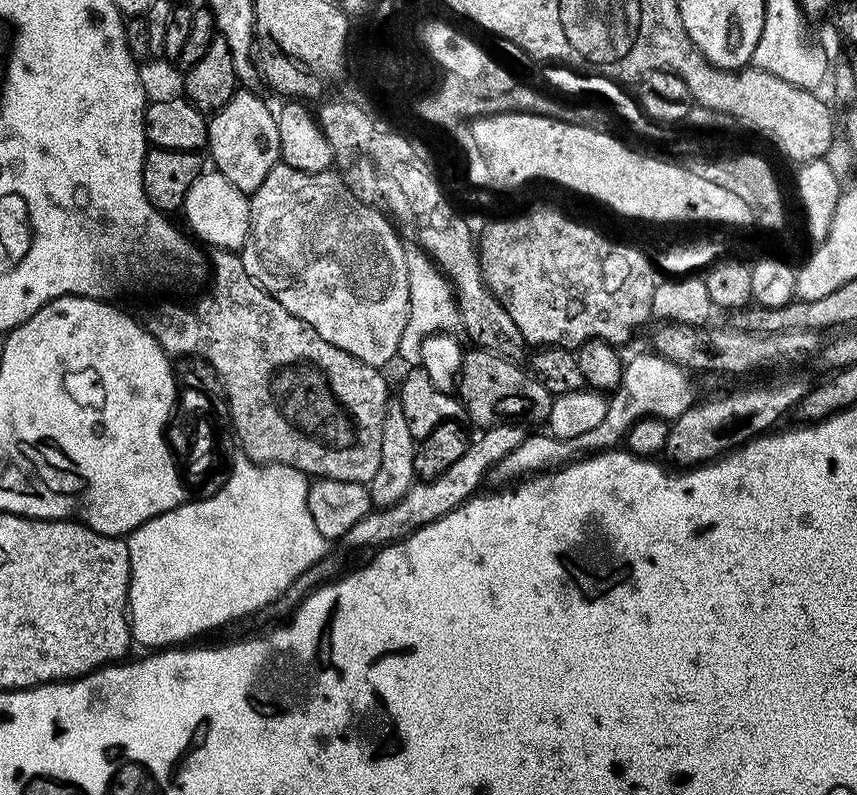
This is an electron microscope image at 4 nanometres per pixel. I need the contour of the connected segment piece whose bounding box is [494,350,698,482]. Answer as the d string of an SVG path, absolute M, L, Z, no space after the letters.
M647 350L625 363L624 373L620 384L608 396L608 413L602 418L599 426L594 430L586 430L586 434L578 434L578 438L569 440L557 440L551 434L544 436L525 435L522 446L506 458L497 462L494 469L494 476L504 480L500 482L512 482L517 478L528 478L533 474L539 474L545 470L559 468L585 454L595 454L605 450L612 450L616 444L627 437L630 426L641 420L643 416L656 416L659 420L673 421L686 411L691 404L698 399L696 388L692 385L693 377L685 369L680 368L664 356L659 356L652 350Z

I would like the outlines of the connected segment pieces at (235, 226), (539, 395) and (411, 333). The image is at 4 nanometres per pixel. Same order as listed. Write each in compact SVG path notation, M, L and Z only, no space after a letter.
M215 170L201 171L194 186L190 186L184 199L182 216L188 219L189 226L196 231L195 239L213 244L213 249L240 250L248 242L248 231L252 225L249 197L242 190L238 190L234 182L230 182Z
M476 346L471 350L465 351L460 367L458 396L467 419L472 419L477 429L493 428L496 424L543 425L547 421L553 395L542 386L539 378L517 361L507 360L487 348Z
M419 247L407 249L408 281L410 282L410 310L406 330L402 330L399 359L405 360L405 365L416 366L420 362L420 347L427 336L436 332L452 332L460 323L460 314L456 310L456 294L452 291L447 276L432 263L431 256Z

